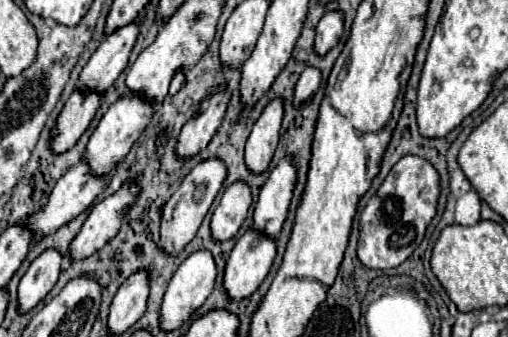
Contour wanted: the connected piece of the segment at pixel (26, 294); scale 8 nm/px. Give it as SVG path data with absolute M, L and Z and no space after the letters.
M46 249L40 253L32 265L28 267L26 275L20 279L18 285L18 307L20 311L30 311L38 305L40 299L56 285L58 275L62 271L62 253L58 249Z

